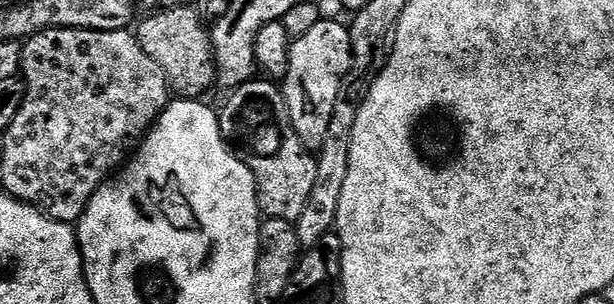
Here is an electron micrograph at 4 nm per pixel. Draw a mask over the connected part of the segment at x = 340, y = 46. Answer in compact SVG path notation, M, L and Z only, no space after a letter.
M322 18L306 34L295 37L288 50L288 66L283 73L282 91L284 111L306 146L318 146L326 138L330 114L338 98L338 86L350 70L352 61L352 33L347 23Z

